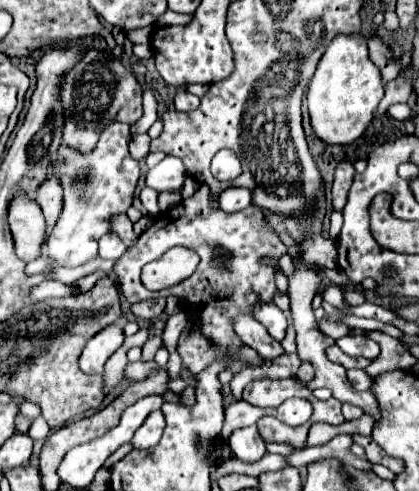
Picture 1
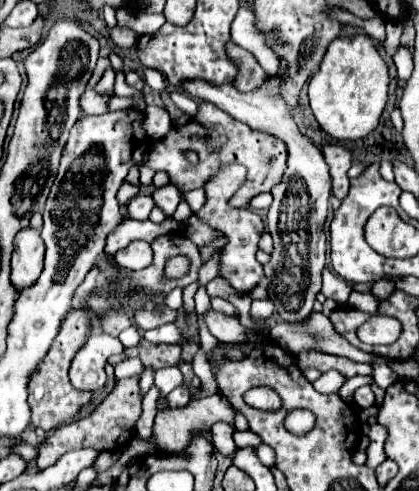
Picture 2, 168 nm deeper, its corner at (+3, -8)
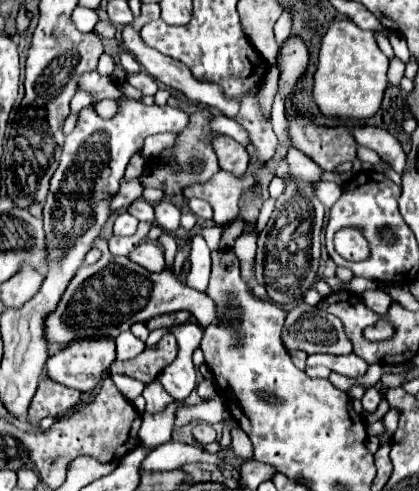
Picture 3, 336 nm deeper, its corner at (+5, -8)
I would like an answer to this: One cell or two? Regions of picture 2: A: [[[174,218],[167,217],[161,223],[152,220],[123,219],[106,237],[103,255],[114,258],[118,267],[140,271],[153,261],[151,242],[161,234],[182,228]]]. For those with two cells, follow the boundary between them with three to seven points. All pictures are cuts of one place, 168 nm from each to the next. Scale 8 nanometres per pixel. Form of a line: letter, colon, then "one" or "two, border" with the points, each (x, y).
A: two, border (150, 243), (141, 239), (133, 239), (120, 249), (114, 257)

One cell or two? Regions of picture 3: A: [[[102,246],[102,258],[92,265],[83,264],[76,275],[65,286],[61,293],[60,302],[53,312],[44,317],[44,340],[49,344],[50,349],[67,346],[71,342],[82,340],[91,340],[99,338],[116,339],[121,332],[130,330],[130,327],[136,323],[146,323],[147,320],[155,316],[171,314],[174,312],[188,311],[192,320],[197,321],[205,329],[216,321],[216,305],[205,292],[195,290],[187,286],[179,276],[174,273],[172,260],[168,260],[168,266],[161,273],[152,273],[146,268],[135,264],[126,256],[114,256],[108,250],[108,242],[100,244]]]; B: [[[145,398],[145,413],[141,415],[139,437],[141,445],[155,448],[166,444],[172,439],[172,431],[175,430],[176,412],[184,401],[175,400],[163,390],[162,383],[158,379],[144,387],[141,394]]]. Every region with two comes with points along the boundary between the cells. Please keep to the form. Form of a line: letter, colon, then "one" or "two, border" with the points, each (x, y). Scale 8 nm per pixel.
A: one
B: two, border (173, 401), (170, 401), (159, 411), (145, 413)

